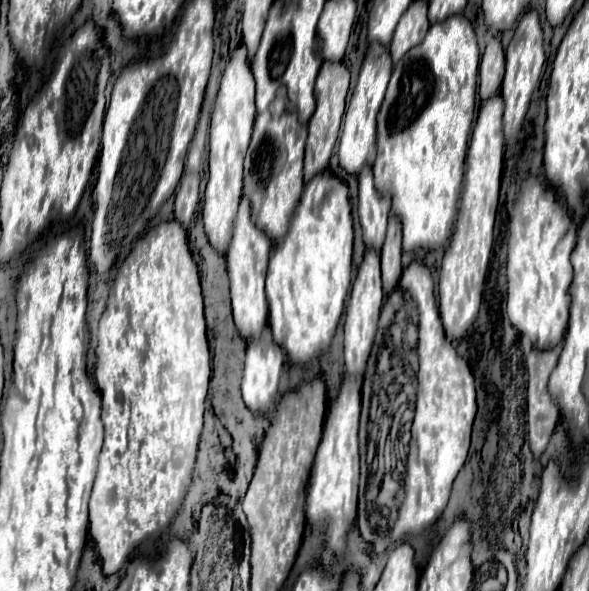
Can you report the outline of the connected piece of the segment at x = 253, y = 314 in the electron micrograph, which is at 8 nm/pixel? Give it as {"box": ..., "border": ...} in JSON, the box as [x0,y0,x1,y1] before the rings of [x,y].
{"box":[226,195,272,339],"border":[[[242,195],[238,215],[236,215],[236,221],[234,221],[232,239],[230,239],[230,245],[226,249],[226,269],[228,269],[228,277],[230,277],[230,301],[232,301],[234,325],[244,339],[258,339],[260,331],[268,323],[264,277],[266,277],[266,265],[268,265],[270,249],[272,249],[270,239],[266,237],[264,231],[260,231],[252,223],[250,201],[246,199],[246,195]]]}

